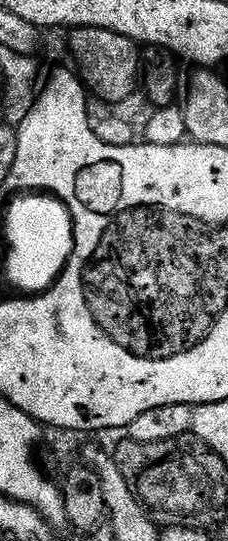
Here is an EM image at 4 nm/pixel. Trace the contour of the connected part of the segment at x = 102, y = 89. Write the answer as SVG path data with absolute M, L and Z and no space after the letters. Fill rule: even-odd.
M76 29L68 37L68 53L87 90L102 101L118 105L140 85L140 53L135 42L110 29ZM135 49L135 50L134 50ZM78 64L78 65L77 65Z

